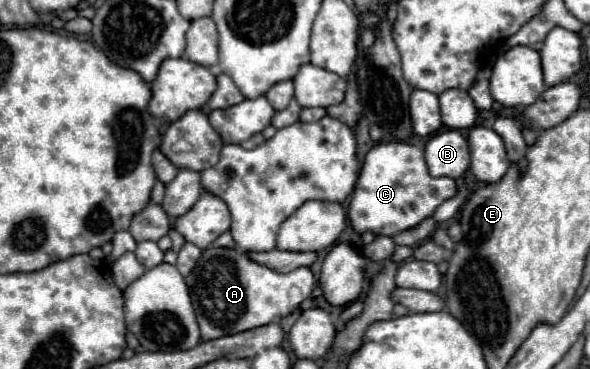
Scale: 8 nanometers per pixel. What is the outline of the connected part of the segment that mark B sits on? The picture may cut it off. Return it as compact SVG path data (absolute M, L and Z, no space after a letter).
M444 129L436 133L426 143L424 157L432 177L458 179L470 167L468 143L456 129Z

